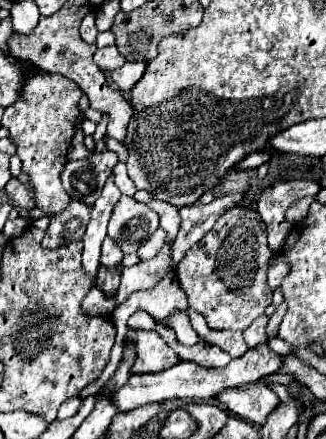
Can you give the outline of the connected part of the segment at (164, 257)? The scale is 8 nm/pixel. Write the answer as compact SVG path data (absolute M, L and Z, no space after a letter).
M169 241L159 251L157 257L149 261L139 261L133 267L123 267L121 285L117 291L117 303L125 301L133 291L155 287L167 273L171 273L171 247L173 247L173 241Z

